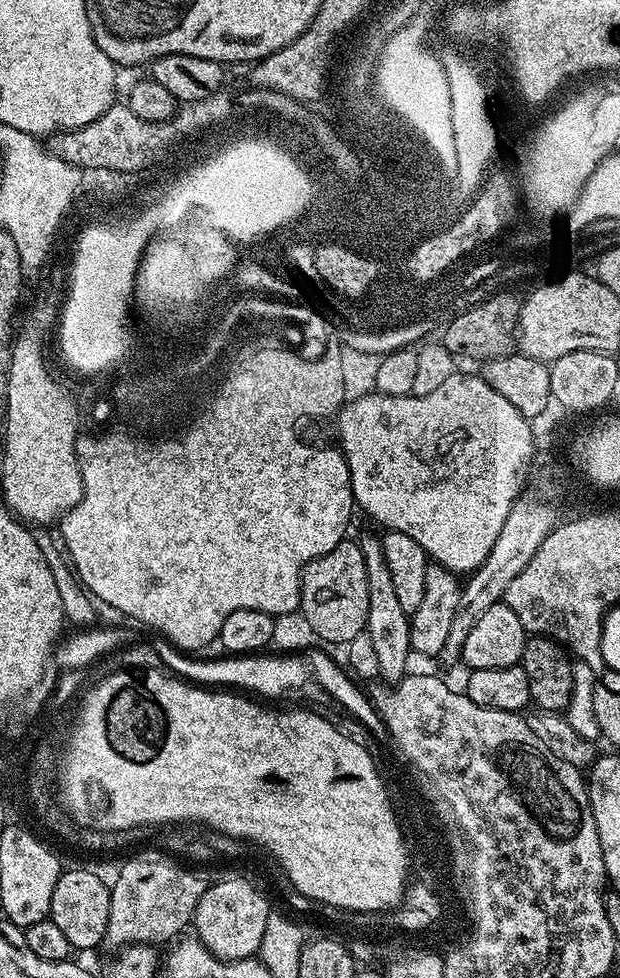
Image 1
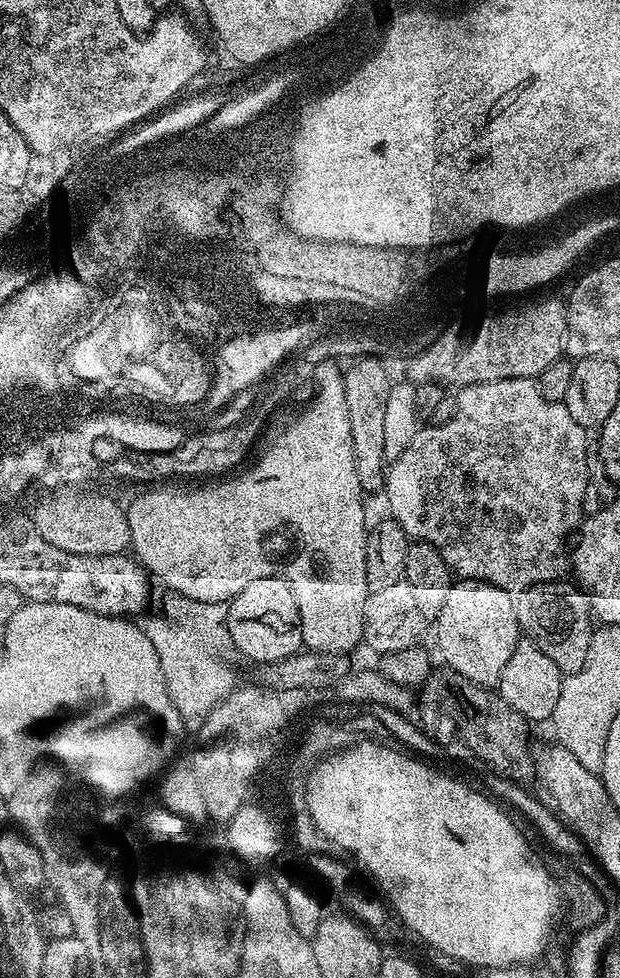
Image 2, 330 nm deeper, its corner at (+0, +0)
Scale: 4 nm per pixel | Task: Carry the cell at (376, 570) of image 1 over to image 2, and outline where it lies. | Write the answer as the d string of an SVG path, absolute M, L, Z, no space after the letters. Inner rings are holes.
M375 355L356 358L346 368L344 389L346 390L346 410L350 410L350 436L354 446L354 471L358 473L358 482L365 493L379 493L386 479L386 461L384 451L384 416L386 414L386 398L394 383L393 377L388 377L388 368L383 359Z

